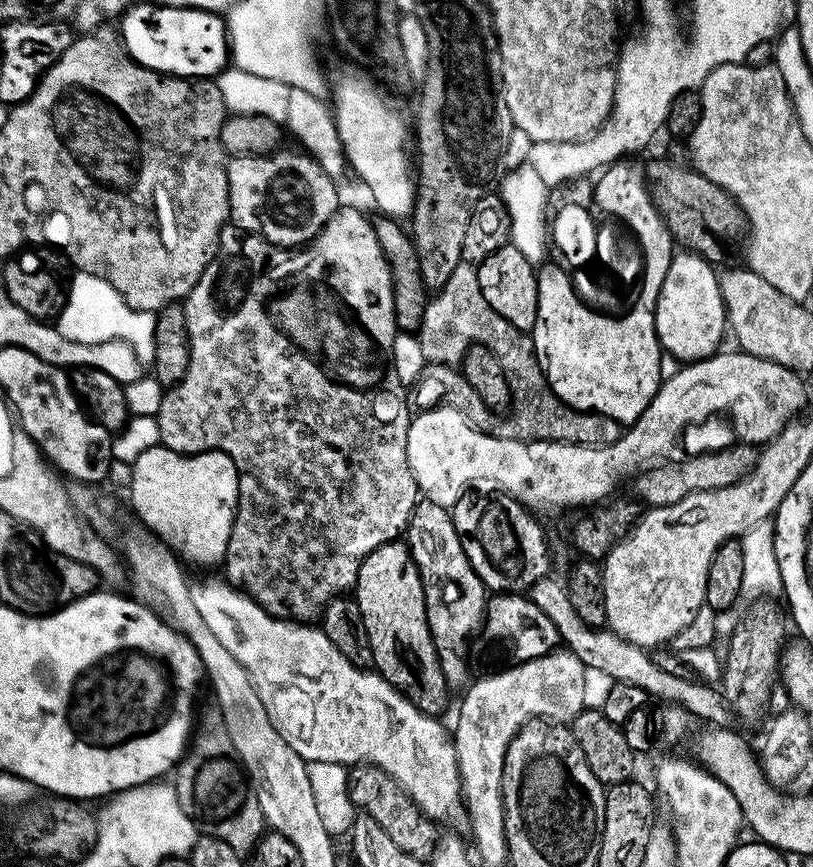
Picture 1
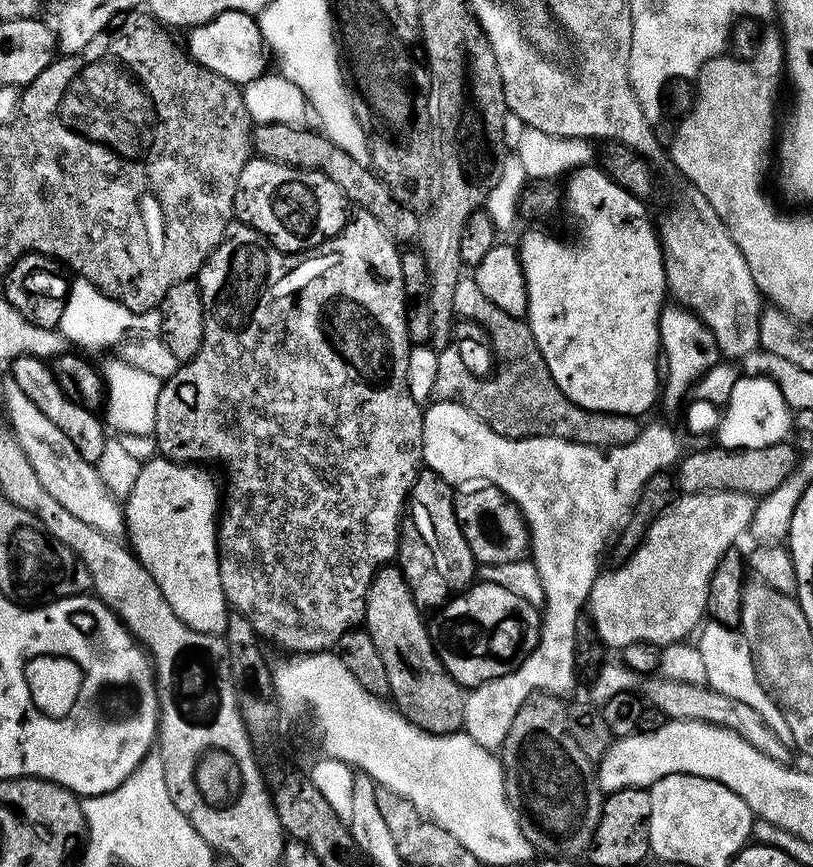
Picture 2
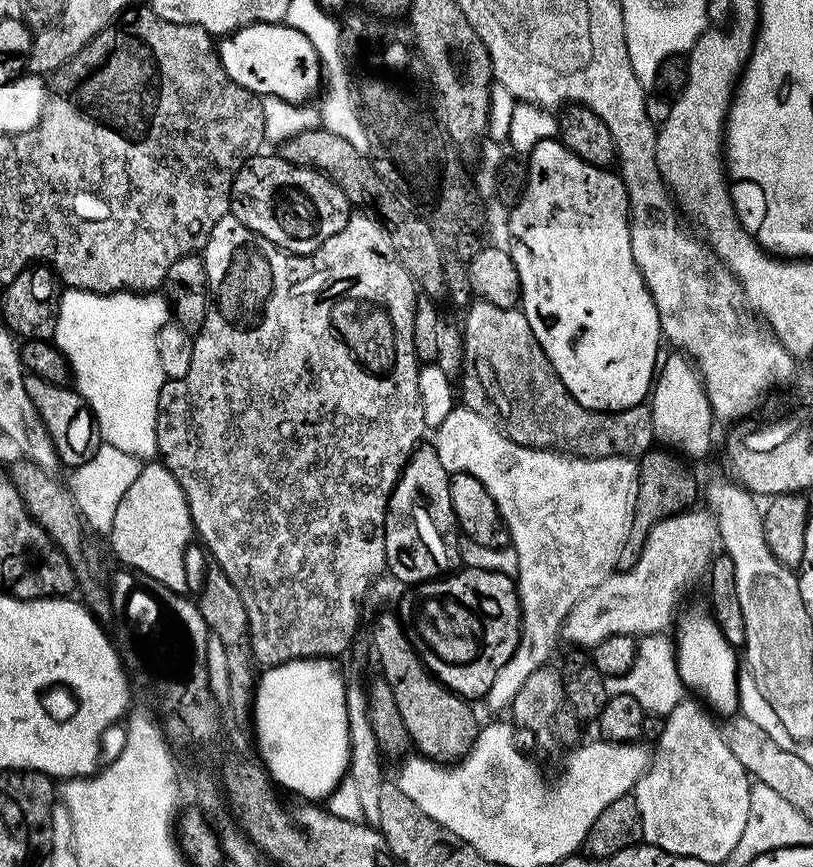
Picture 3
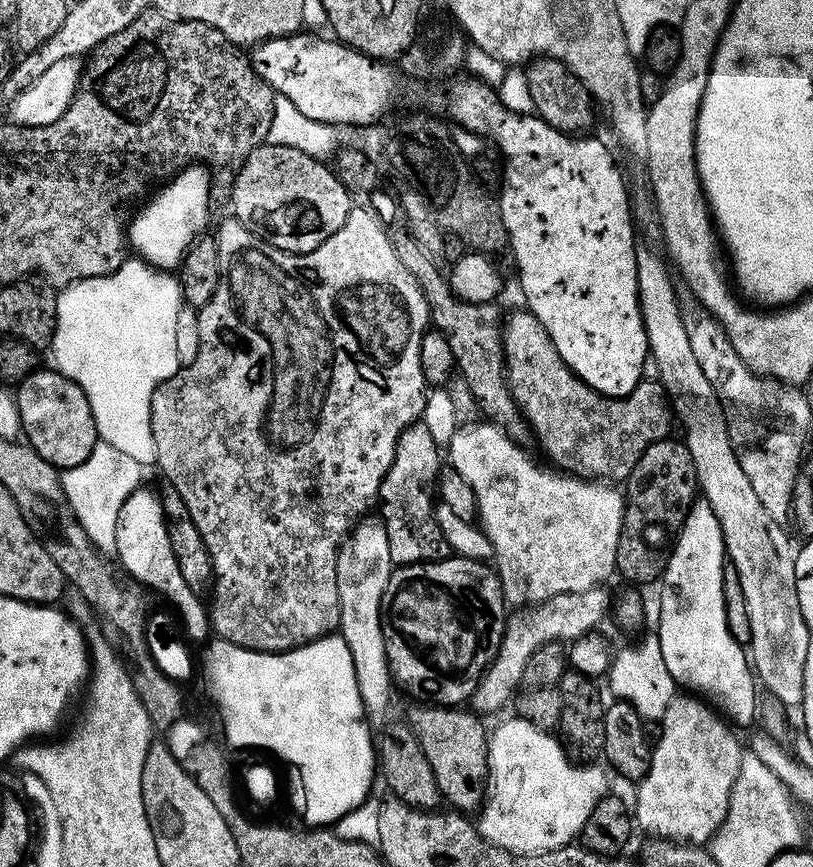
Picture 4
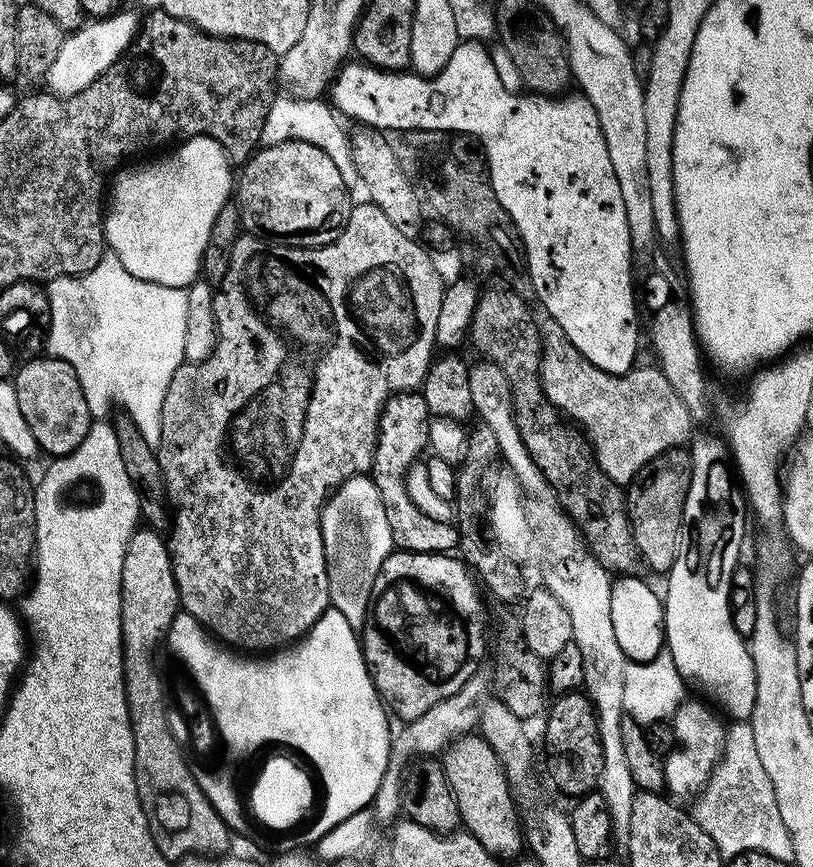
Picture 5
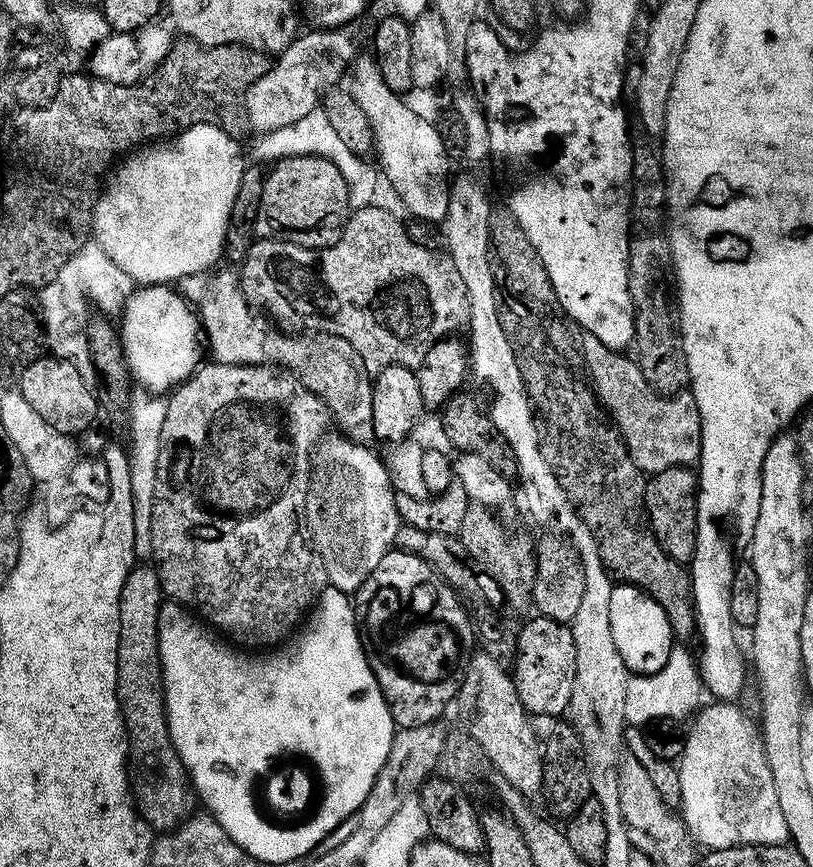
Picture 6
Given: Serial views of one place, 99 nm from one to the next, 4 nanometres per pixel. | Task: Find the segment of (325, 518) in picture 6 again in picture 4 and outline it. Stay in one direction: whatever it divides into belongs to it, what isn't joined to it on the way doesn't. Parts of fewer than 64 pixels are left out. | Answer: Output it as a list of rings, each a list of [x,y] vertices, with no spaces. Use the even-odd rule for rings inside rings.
[[[372,519],[357,523],[350,532],[352,540],[345,539],[341,543],[336,554],[336,577],[340,603],[338,634],[346,646],[350,646],[350,656],[354,658],[354,672],[358,678],[358,692],[362,694],[367,719],[375,722],[383,718],[394,689],[392,671],[388,665],[390,644],[382,622],[382,602],[394,565],[384,525],[379,519]]]

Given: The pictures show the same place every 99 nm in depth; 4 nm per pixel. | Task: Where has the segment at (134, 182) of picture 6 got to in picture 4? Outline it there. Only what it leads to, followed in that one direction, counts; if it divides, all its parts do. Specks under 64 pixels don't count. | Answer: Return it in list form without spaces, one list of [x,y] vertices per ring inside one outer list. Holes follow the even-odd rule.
[[[189,166],[177,171],[164,186],[133,220],[131,217],[126,228],[126,240],[131,251],[153,268],[172,270],[181,263],[193,241],[205,231],[203,228],[208,224],[208,200],[212,182],[205,167]]]

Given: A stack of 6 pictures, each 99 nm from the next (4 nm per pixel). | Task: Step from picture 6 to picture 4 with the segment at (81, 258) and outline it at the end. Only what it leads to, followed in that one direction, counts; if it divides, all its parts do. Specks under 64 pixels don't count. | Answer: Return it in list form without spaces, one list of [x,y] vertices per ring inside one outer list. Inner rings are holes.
[[[127,257],[119,270],[94,279],[79,280],[61,289],[56,300],[56,328],[50,351],[59,372],[71,375],[86,394],[94,416],[97,437],[124,451],[142,466],[153,465],[157,446],[150,427],[150,402],[154,390],[181,368],[176,348],[176,321],[181,307],[181,286],[166,270],[148,265],[139,257]]]

